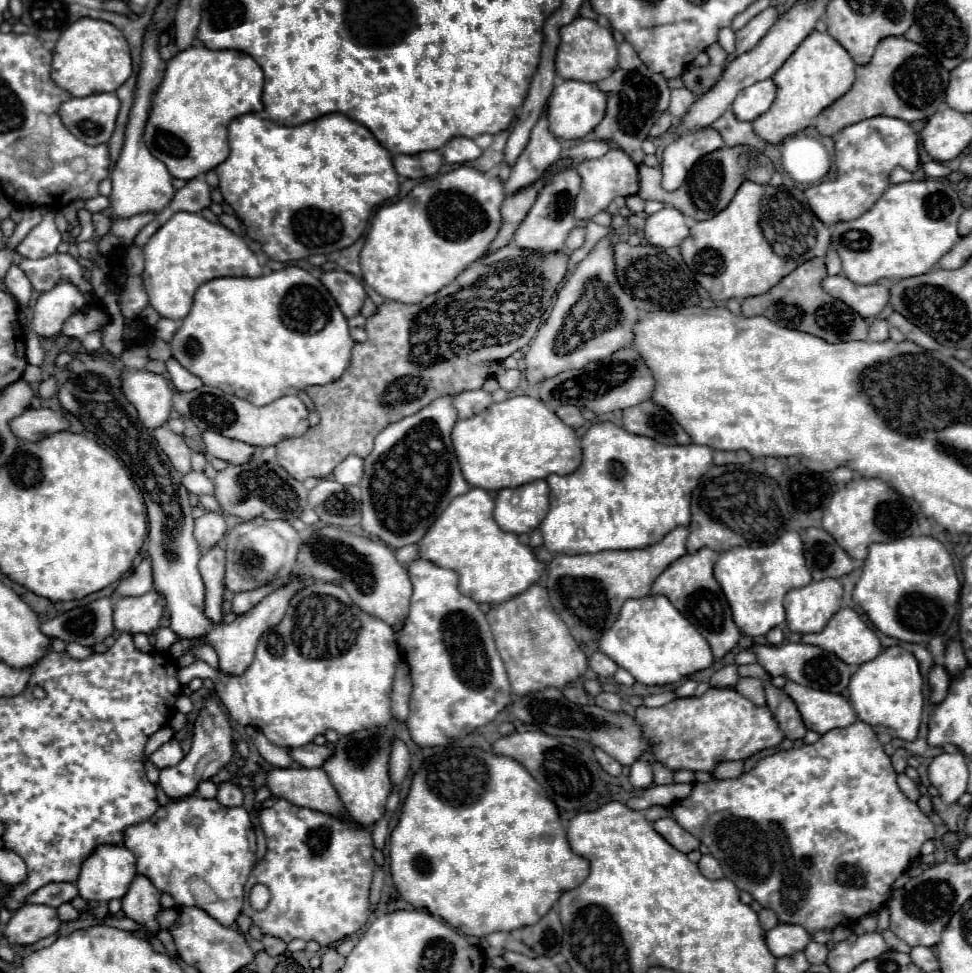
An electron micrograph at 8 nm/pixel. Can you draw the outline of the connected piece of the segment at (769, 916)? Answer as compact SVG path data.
M761 910L761 912L759 912L759 922L761 922L761 926L763 926L765 930L771 930L771 928L775 928L775 926L779 924L777 914L773 914L773 910Z

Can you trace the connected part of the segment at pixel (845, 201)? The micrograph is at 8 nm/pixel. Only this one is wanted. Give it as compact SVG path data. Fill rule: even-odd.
M875 116L861 120L837 132L835 136L835 164L837 178L833 182L821 182L805 190L807 202L815 216L825 224L837 224L843 220L853 220L871 210L871 206L889 188L889 176L893 168L901 166L915 172L919 166L917 154L917 134L907 122L889 116Z

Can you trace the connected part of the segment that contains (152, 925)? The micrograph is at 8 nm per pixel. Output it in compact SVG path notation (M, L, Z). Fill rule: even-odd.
M135 876L133 884L129 886L127 894L121 900L123 902L123 912L125 912L127 918L135 920L139 926L149 930L151 934L157 934L159 932L157 914L161 912L159 898L161 898L161 894L149 882L149 878Z

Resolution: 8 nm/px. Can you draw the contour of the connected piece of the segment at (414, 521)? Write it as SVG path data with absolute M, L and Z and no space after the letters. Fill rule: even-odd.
M445 396L435 398L417 414L389 424L375 438L373 452L365 458L365 476L359 484L363 488L361 528L369 536L379 538L393 550L417 544L449 502L469 490L451 442L455 422L453 396Z

